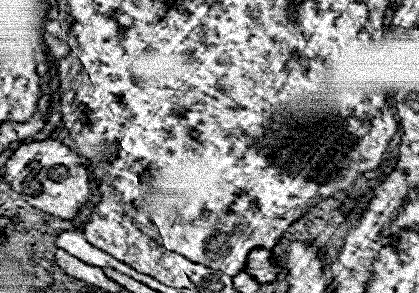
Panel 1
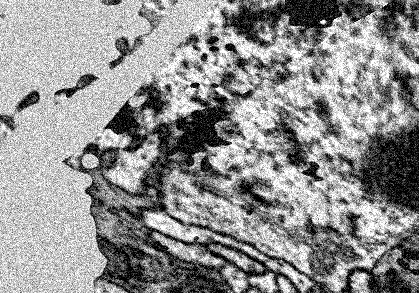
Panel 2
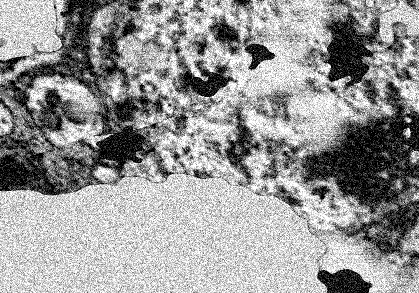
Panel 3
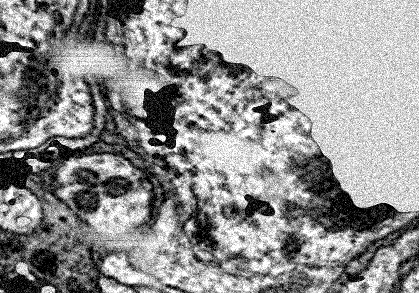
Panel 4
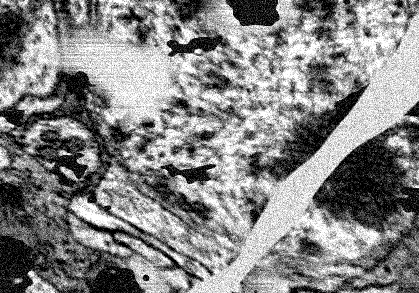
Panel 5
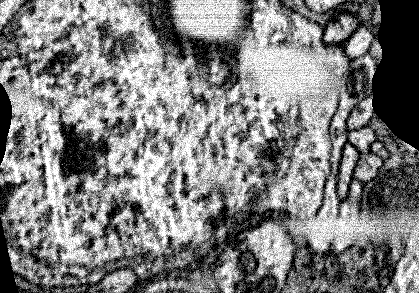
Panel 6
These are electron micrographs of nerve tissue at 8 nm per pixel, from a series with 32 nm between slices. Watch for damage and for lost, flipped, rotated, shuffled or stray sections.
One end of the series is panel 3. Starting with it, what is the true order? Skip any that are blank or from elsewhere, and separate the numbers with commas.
3, 2, 1, 5, 6, 4

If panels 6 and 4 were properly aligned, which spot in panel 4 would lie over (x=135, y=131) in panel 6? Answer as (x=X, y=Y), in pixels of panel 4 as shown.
(x=240, y=92)

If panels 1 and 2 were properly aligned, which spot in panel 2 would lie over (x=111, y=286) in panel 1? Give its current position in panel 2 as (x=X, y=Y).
(x=217, y=263)

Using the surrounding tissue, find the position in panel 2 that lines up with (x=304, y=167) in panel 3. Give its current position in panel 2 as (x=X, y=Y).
(x=361, y=180)

